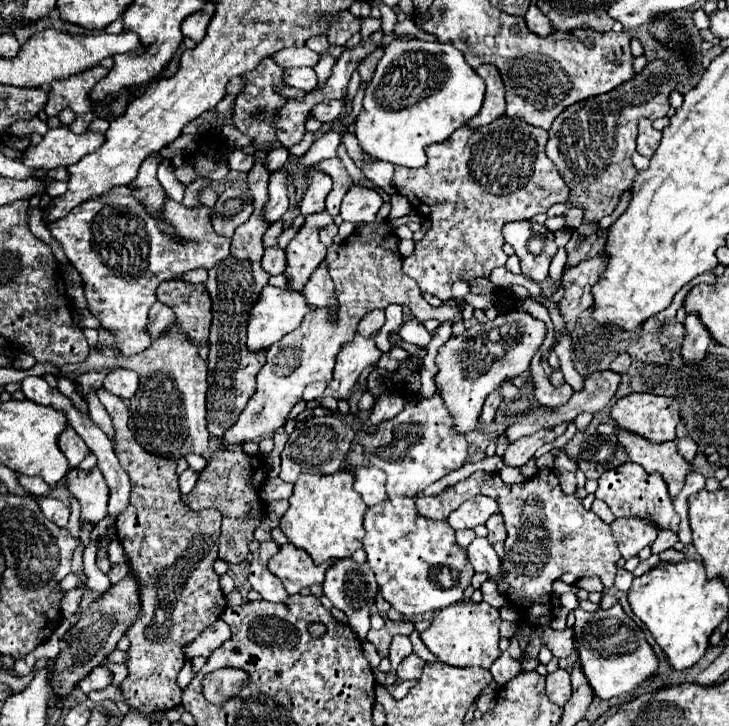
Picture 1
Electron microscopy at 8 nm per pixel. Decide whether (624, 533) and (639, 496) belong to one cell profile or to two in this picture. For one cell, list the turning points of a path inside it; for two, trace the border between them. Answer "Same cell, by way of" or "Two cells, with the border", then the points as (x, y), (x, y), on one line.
Two cells, with the border (616, 517), (653, 517), (654, 519), (656, 519), (656, 523), (659, 525), (660, 529)

